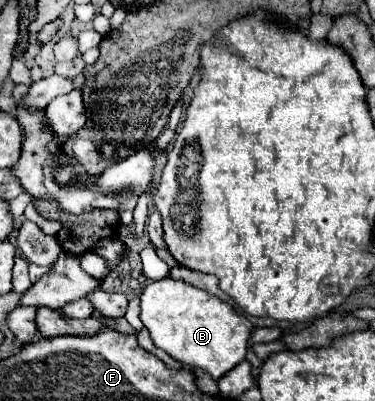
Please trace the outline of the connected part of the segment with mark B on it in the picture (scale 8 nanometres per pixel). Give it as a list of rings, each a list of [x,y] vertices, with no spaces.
[[[173,277],[145,285],[141,293],[141,321],[159,349],[185,365],[205,369],[213,379],[221,379],[245,359],[247,343],[255,329],[253,323],[247,317],[237,315],[229,303]]]

